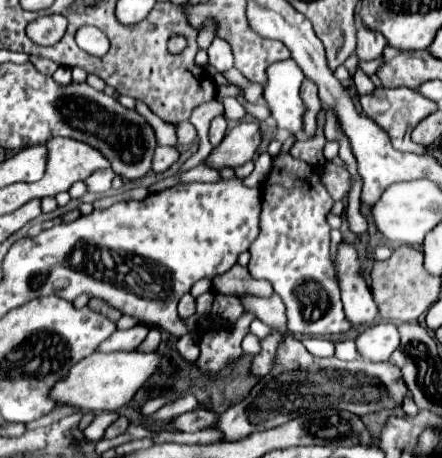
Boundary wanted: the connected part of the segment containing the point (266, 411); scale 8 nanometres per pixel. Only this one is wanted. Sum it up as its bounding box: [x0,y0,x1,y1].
[173,295,407,441]

